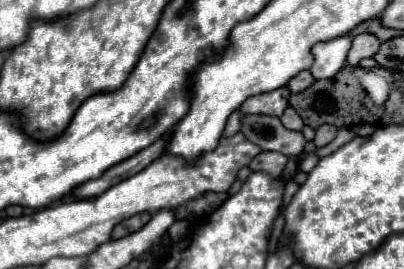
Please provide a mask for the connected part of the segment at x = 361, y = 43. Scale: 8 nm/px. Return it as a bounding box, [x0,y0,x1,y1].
[346,34,380,68]

